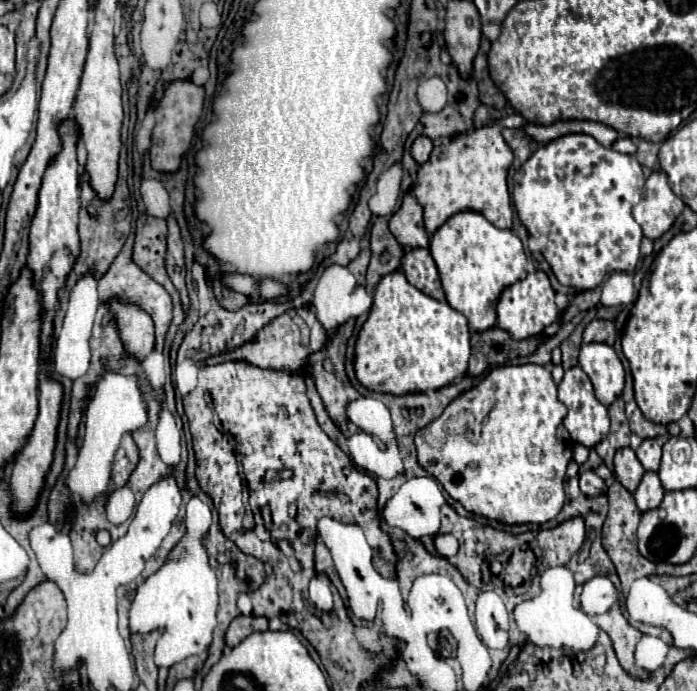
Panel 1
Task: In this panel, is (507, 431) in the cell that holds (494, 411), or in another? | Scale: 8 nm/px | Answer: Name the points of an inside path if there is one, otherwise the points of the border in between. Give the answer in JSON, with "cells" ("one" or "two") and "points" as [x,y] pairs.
{"cells":"one","points":[[503,421]]}

